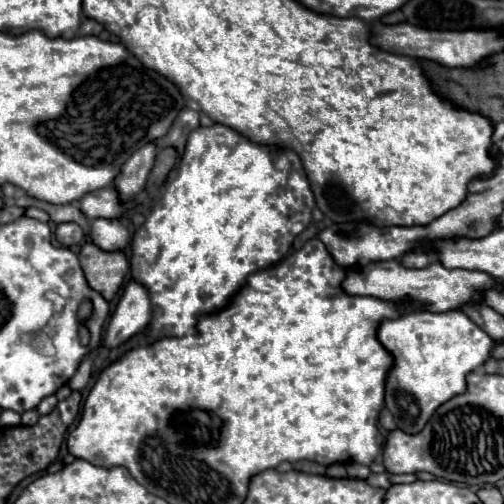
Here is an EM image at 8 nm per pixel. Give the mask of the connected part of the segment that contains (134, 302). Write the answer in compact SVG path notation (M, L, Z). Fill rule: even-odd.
M131 281L121 301L117 303L111 321L105 331L103 345L107 349L119 347L121 343L129 341L133 335L137 335L151 319L151 301L147 299L147 289L135 281Z

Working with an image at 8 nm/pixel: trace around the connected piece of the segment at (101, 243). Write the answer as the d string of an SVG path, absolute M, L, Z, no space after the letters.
M93 219L91 221L91 239L97 247L105 251L119 251L127 249L129 245L129 231L119 223L119 219Z

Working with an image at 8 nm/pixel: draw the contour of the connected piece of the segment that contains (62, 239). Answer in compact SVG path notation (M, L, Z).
M59 223L57 231L55 231L55 239L61 245L71 247L71 245L77 245L83 241L83 231L77 223Z

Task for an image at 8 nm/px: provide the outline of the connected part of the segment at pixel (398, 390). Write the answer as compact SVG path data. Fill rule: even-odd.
M411 311L399 319L383 321L377 335L395 359L387 377L385 407L391 411L397 427L409 435L419 433L439 405L467 389L465 377L479 369L493 349L493 339L463 311Z

